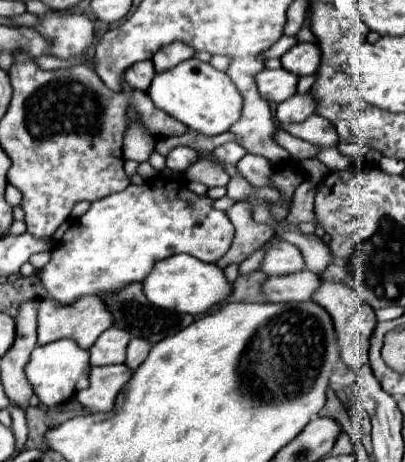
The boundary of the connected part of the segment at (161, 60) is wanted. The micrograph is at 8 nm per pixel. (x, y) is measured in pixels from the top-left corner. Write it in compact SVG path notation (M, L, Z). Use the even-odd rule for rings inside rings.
M171 43L169 47L161 47L161 51L157 51L153 55L153 65L155 65L155 73L161 71L169 71L171 67L179 65L181 61L193 57L195 51L191 47L185 47L185 43Z

